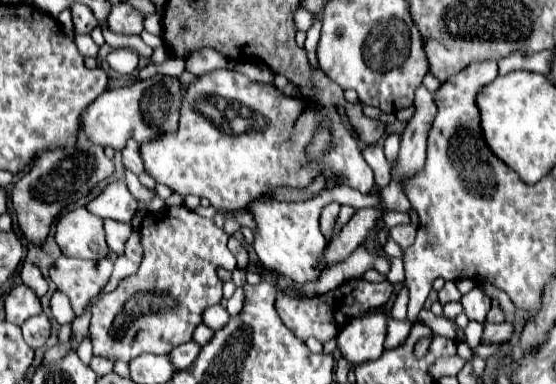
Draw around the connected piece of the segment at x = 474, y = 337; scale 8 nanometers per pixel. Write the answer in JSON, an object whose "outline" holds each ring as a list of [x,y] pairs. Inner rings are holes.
{"outline":[[[471,321],[463,331],[465,331],[465,339],[467,339],[467,343],[471,345],[471,349],[475,349],[475,347],[481,343],[483,327],[481,327],[481,325],[477,325],[475,321]]]}

